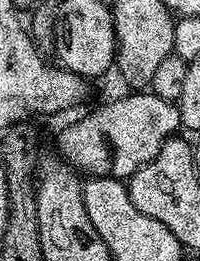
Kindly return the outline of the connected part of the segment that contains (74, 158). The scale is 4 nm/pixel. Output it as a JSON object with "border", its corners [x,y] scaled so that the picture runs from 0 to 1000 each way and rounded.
{"border":[[[665,349],[650,360],[485,414],[445,441],[395,452],[390,464],[355,467],[310,502],[285,556],[305,567],[300,598],[325,628],[360,632],[370,651],[425,670],[640,686],[675,655],[695,655],[695,640],[755,625],[775,594],[795,594],[815,548],[890,521],[905,494],[905,444],[870,391],[800,379],[755,349]]]}

